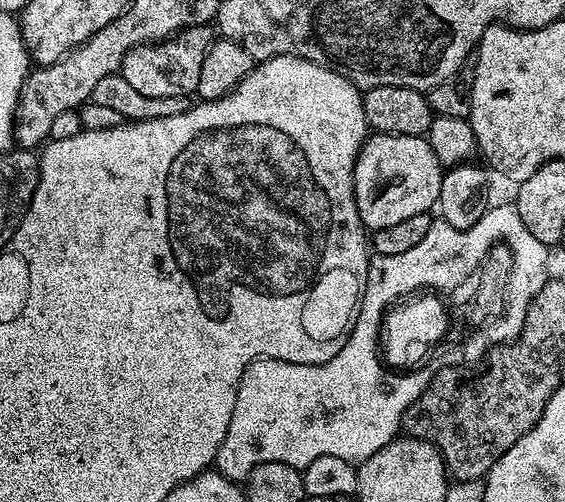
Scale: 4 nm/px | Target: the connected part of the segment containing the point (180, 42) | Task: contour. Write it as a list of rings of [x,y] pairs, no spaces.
[[[208,26],[186,28],[159,44],[140,44],[124,55],[119,75],[124,76],[138,94],[146,94],[146,98],[191,97],[198,86],[203,59],[214,43],[211,31],[213,29]]]

